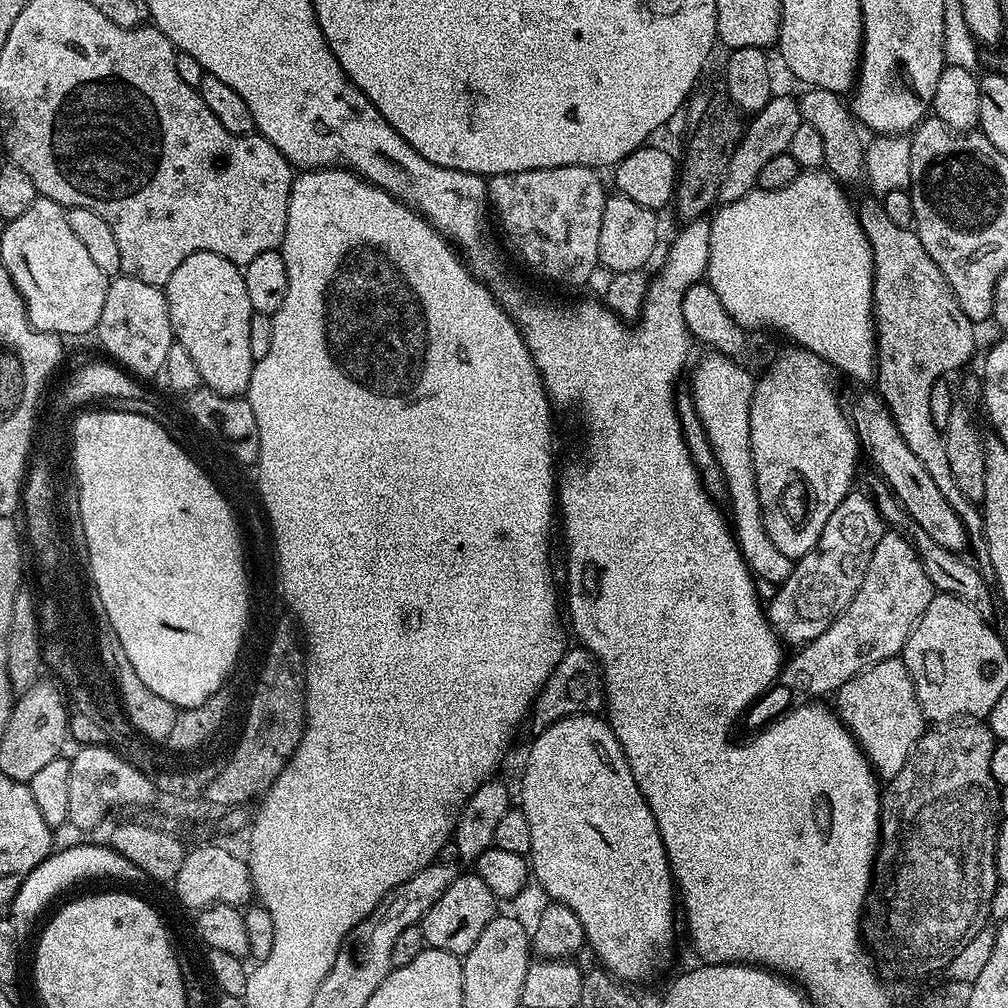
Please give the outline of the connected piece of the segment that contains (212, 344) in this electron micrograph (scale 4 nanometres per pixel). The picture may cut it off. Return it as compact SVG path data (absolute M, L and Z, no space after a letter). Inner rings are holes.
M195 252L182 262L182 266L178 266L178 270L174 270L174 274L170 274L163 289L170 310L170 326L175 343L186 346L190 358L194 358L194 366L198 366L203 387L223 396L244 396L254 363L250 354L250 322L254 313L250 298L246 298L243 271L218 254Z

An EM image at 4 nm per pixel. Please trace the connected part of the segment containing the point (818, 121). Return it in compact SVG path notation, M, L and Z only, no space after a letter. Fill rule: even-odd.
M809 87L804 97L799 97L800 115L803 123L814 126L818 134L822 134L822 147L826 153L824 168L829 176L840 181L845 186L863 181L866 176L864 153L866 140L860 137L861 129L858 121L852 115L852 109L846 103L845 97L838 92ZM860 131L860 132L859 132Z

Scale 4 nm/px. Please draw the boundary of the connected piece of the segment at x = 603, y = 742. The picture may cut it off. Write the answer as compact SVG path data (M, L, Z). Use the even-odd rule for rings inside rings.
M596 714L583 716L562 716L555 720L546 731L535 737L532 749L528 752L528 761L524 764L524 777L520 780L519 811L526 814L526 822L530 822L530 870L535 881L544 889L549 901L570 906L574 914L578 914L578 922L582 922L582 930L587 947L596 951L596 956L603 969L612 973L621 982L628 980L644 980L656 968L659 960L668 956L668 947L672 944L672 935L678 924L678 896L674 891L672 871L668 865L668 855L662 846L662 838L658 834L658 826L654 822L654 814L650 814L650 806L642 798L642 790L638 790L638 782L634 782L634 774L630 770L628 760L624 756L618 738L612 732L612 725L607 719Z

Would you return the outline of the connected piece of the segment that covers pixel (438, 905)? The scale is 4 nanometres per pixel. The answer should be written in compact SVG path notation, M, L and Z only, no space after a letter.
M461 874L457 880L430 906L430 910L420 921L420 928L424 932L424 942L429 948L446 950L450 954L461 958L468 955L468 951L478 942L482 930L498 915L498 901L496 896L482 882L482 878L475 874Z

